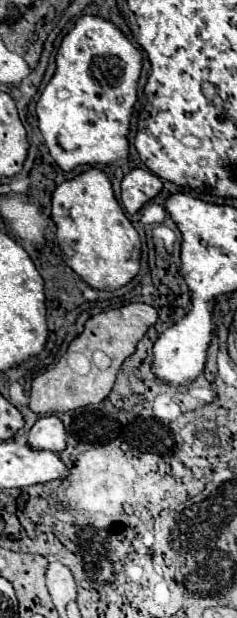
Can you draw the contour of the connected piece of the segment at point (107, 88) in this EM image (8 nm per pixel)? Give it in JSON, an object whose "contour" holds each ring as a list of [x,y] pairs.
{"contour":[[[81,16],[75,28],[63,38],[57,50],[57,70],[51,82],[39,96],[37,118],[39,130],[55,162],[67,172],[79,164],[111,164],[129,152],[129,118],[137,100],[137,82],[141,74],[143,54],[131,44],[129,38],[111,22],[101,16]]]}

